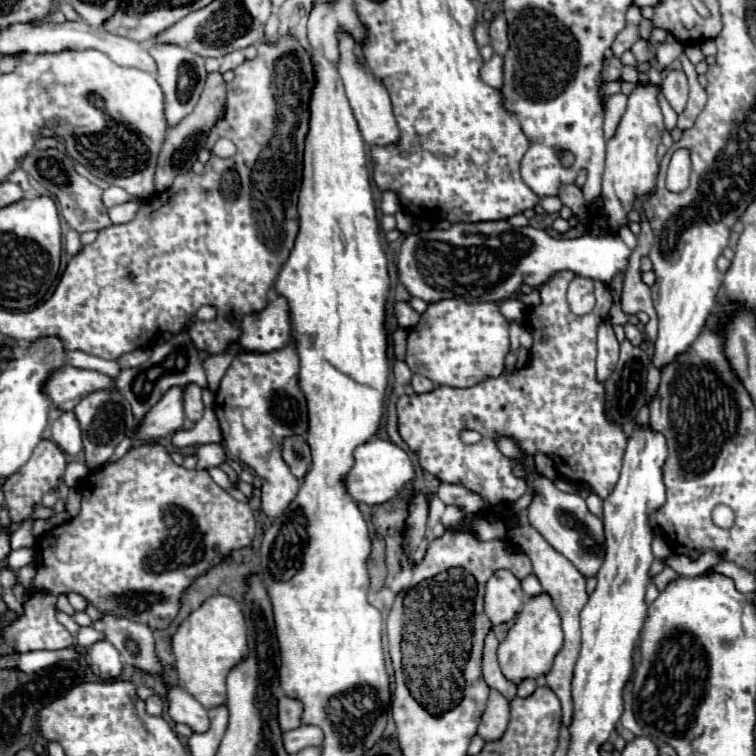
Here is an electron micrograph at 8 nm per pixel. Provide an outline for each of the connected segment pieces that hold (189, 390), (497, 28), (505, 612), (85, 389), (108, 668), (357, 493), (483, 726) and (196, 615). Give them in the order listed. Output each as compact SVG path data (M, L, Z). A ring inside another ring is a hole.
M188 384L184 388L184 414L192 422L198 422L202 418L204 406L202 406L202 390L196 384Z
M498 14L492 22L490 22L490 40L492 40L492 48L496 54L504 54L508 50L508 36L506 36L506 18L504 14Z
M496 570L486 584L484 596L484 612L492 624L504 624L518 616L522 610L524 592L520 588L520 580L510 570Z
M64 366L62 370L54 372L46 384L46 392L52 398L52 404L60 410L74 410L74 406L86 394L94 390L112 388L114 382L110 376L90 370L78 370L72 366Z
M100 640L96 644L92 644L88 648L88 662L90 662L90 668L92 672L102 678L102 680L112 680L112 678L118 678L120 672L122 672L122 662L120 662L120 654L118 650L106 642L106 640Z
M372 438L364 446L358 446L354 450L354 466L344 478L348 494L362 504L384 504L390 500L406 482L410 482L414 476L412 462L404 450L400 450L390 440Z
M490 690L490 698L478 726L478 736L482 736L486 742L498 740L508 726L508 718L510 718L508 700L498 690Z
M210 596L208 600L202 602L200 608L196 608L176 630L172 636L172 654L176 658L176 672L180 686L190 692L204 708L214 708L226 700L226 674L228 670L238 664L246 654L246 624L244 624L244 614L240 610L240 604L230 598L230 596Z

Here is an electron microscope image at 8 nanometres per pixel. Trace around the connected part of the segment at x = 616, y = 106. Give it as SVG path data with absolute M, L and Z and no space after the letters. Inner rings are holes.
M614 94L604 102L604 136L612 138L616 132L616 126L626 110L626 96L624 94Z

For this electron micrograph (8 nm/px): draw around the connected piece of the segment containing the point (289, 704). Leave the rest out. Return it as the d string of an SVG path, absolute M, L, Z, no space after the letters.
M282 696L278 702L278 722L280 730L294 730L300 726L300 714L302 714L302 704L298 700Z

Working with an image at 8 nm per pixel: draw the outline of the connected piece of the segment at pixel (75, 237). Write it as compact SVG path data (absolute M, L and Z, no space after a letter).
M68 230L68 234L66 234L66 252L68 252L68 256L76 256L76 254L80 254L80 250L84 250L84 244L82 244L80 236L82 236L80 232Z

